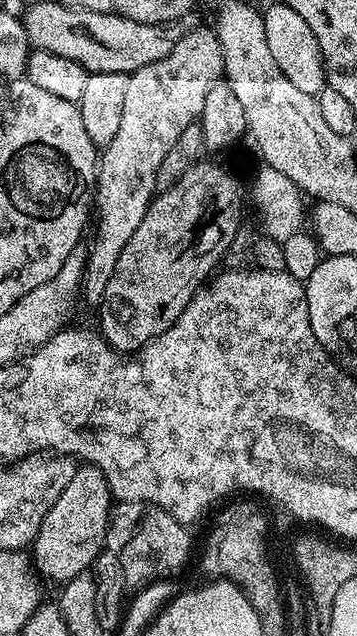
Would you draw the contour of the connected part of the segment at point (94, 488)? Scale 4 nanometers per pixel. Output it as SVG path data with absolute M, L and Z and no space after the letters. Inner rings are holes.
M89 465L79 466L64 493L56 497L56 505L48 509L32 544L32 566L43 580L51 579L57 585L63 585L93 568L105 548L102 546L110 527L110 503L110 486L102 470Z

